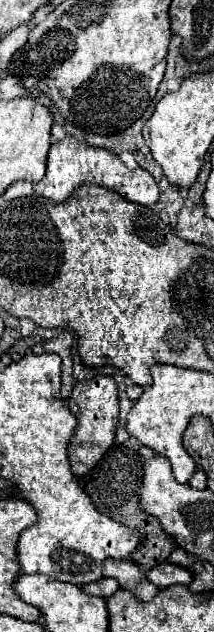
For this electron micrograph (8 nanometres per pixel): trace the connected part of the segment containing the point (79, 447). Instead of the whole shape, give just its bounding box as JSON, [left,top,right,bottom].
[69,375,119,477]

